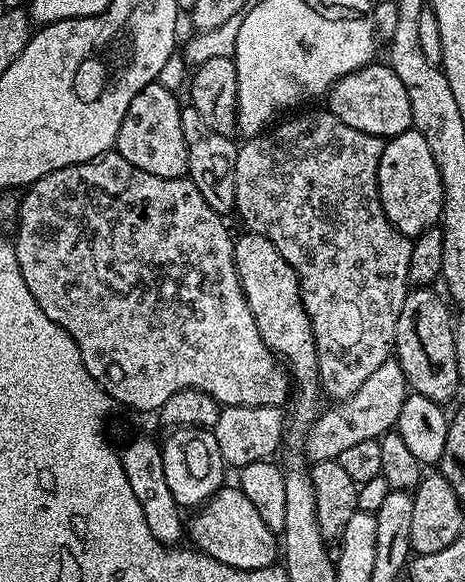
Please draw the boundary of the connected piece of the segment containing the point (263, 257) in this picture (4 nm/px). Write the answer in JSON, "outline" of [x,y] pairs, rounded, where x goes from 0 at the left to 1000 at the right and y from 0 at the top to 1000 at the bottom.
{"outline":[[[535,395],[523,400],[520,407],[514,404],[503,414],[508,471],[516,478],[533,533],[542,533],[542,546],[551,546],[551,567],[559,567],[559,581],[568,581],[583,605],[604,613],[628,648],[632,668],[619,682],[622,729],[611,763],[617,771],[624,768],[628,775],[647,778],[658,744],[680,725],[688,706],[684,617],[671,553],[649,524],[649,500],[637,464],[619,457],[611,436],[602,436],[602,430],[594,430],[594,423],[576,416],[576,409]]]}

